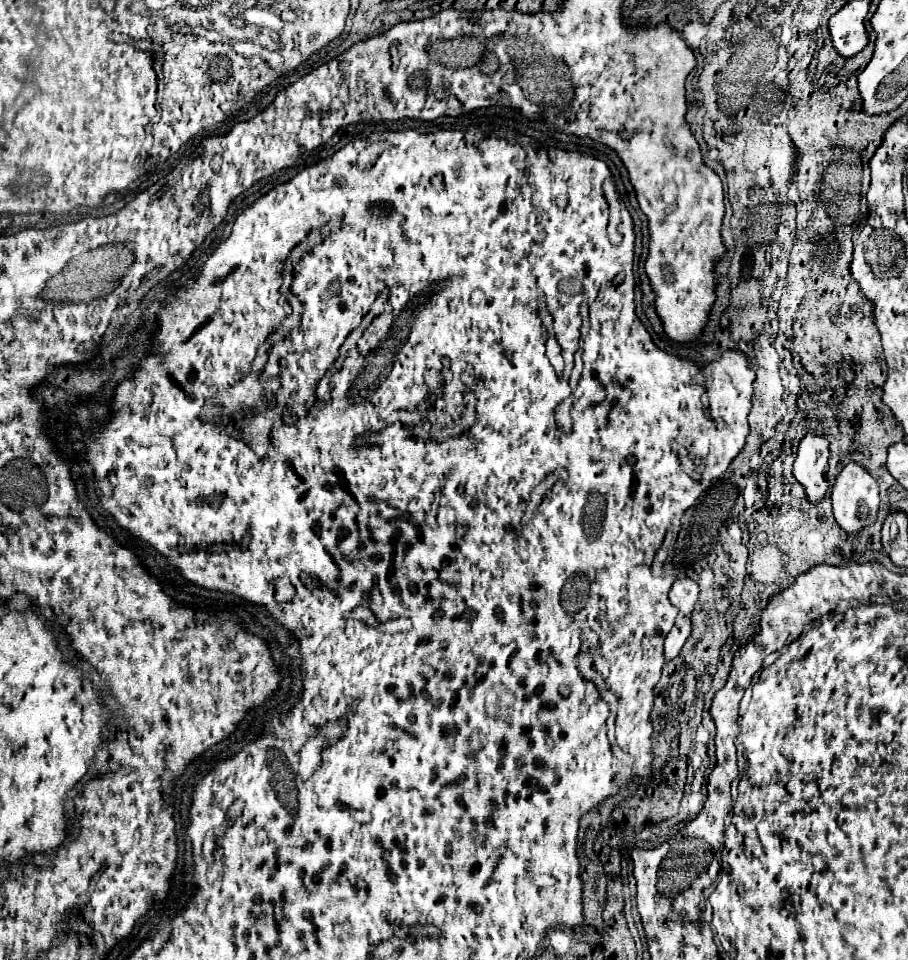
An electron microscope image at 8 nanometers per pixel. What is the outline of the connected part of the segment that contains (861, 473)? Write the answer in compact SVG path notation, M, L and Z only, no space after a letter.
M850 462L834 482L832 504L840 528L846 532L860 532L876 520L878 482L862 464Z

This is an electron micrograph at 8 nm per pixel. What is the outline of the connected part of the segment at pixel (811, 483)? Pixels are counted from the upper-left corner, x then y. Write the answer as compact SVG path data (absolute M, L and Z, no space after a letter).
M812 430L798 444L798 456L794 460L794 478L804 486L810 502L820 502L828 490L828 460L830 440Z

